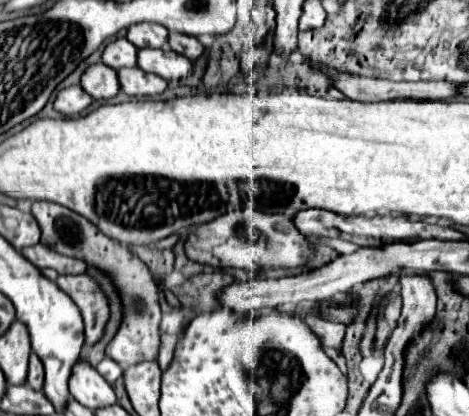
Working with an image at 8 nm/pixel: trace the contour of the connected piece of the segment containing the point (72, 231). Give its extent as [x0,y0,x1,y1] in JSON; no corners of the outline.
[32,202,160,366]

